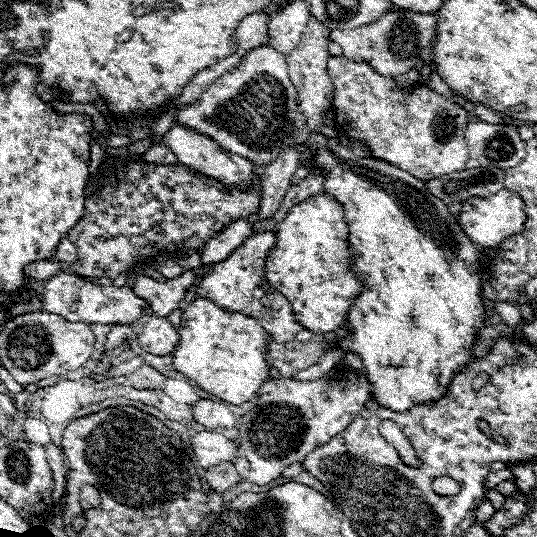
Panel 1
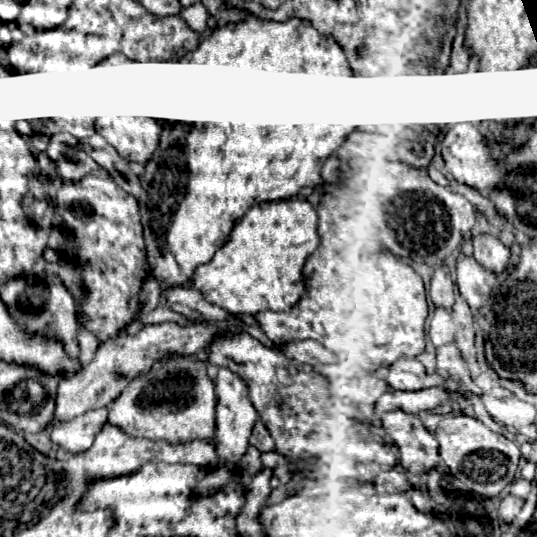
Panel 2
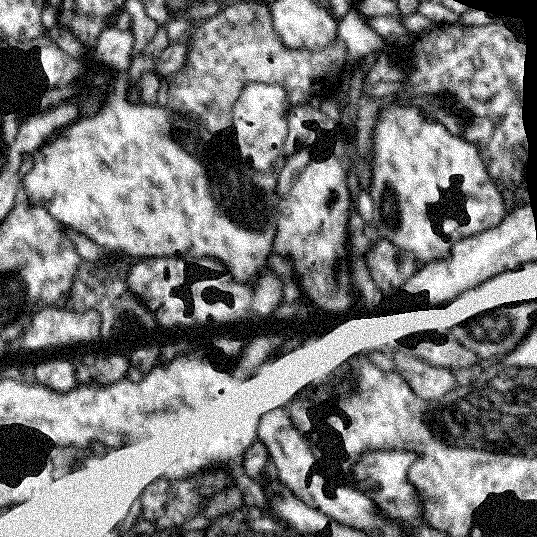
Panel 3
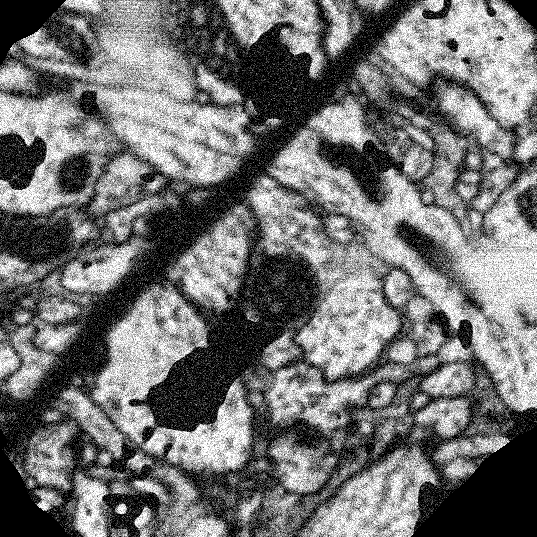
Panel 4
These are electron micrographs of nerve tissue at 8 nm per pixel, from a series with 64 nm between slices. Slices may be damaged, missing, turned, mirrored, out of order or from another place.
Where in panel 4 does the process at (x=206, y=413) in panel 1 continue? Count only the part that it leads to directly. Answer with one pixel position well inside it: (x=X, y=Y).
(x=380, y=396)

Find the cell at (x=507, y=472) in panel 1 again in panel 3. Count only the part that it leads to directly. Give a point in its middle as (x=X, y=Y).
(x=9, y=125)

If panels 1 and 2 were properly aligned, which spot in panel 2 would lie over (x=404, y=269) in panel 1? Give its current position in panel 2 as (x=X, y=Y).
(x=223, y=184)

